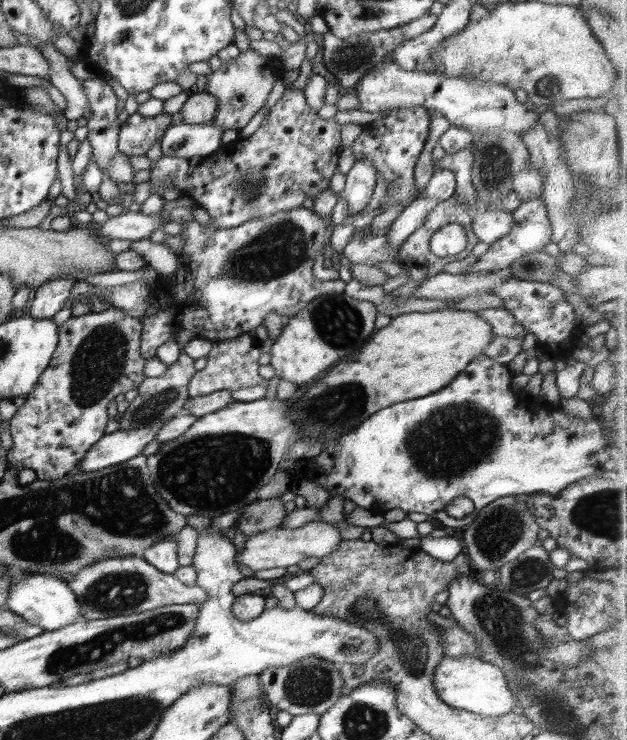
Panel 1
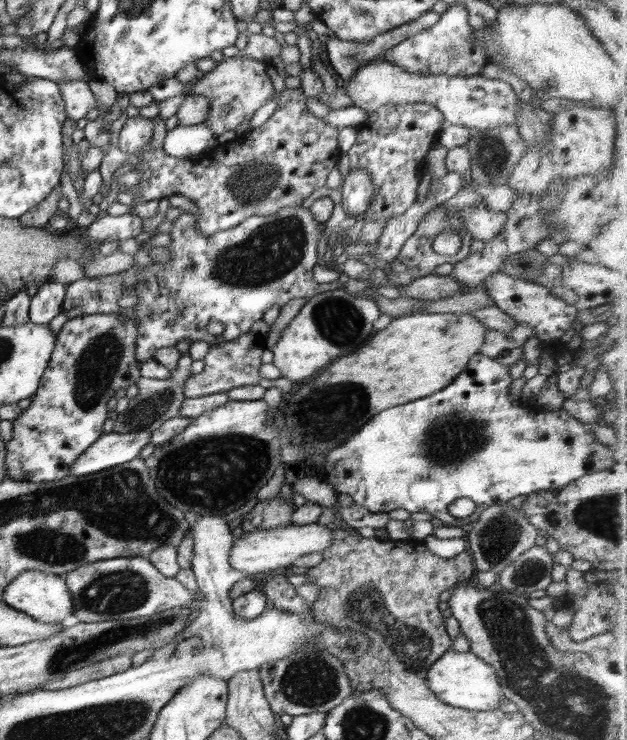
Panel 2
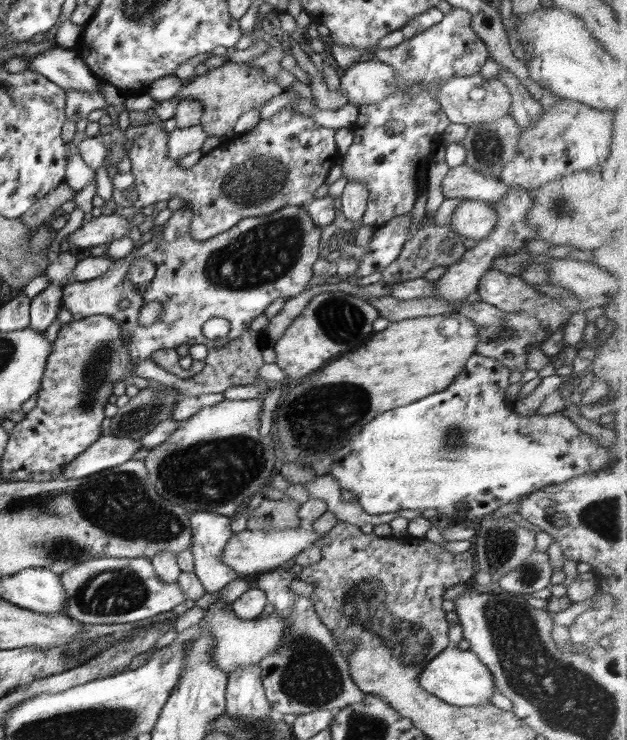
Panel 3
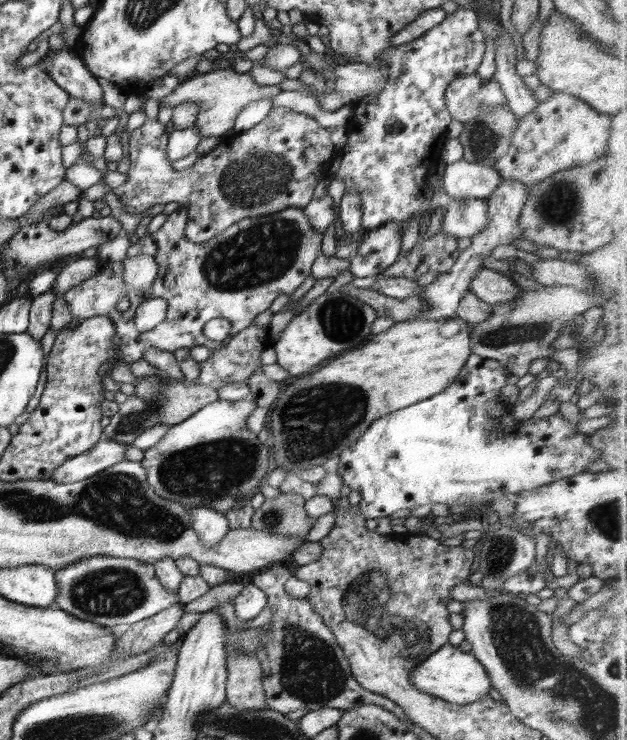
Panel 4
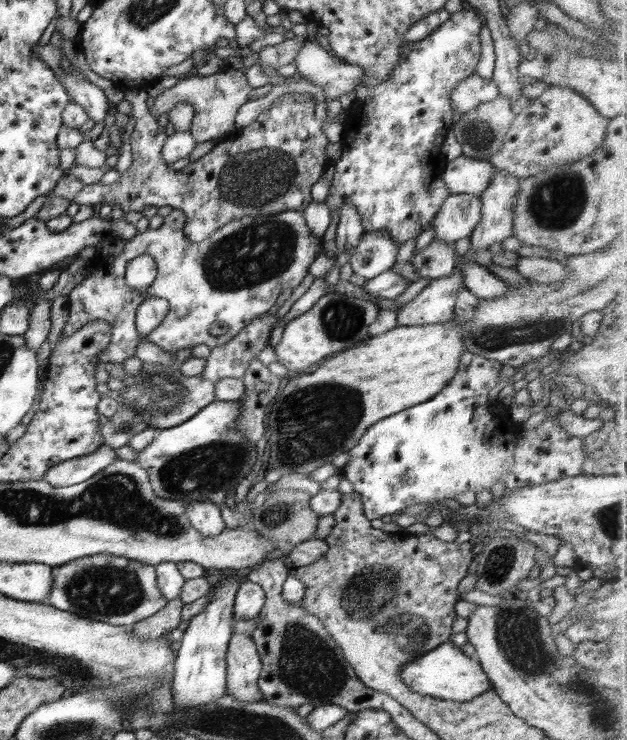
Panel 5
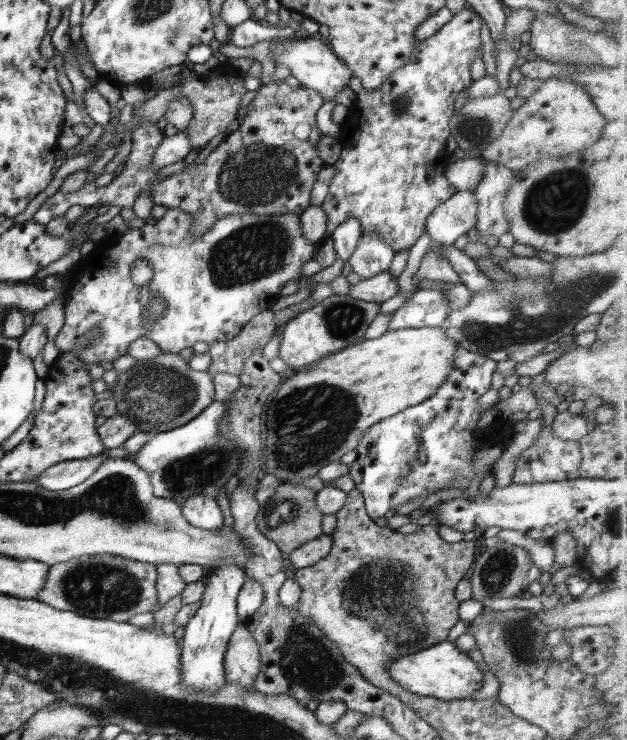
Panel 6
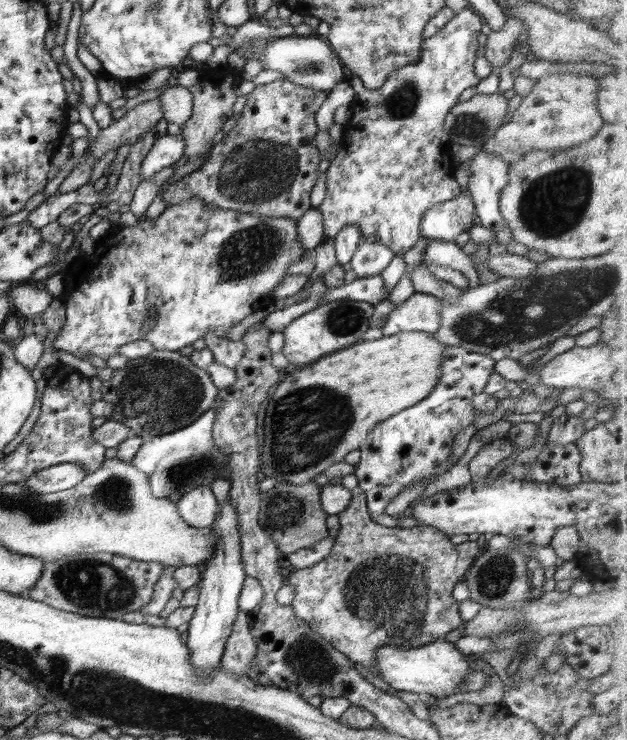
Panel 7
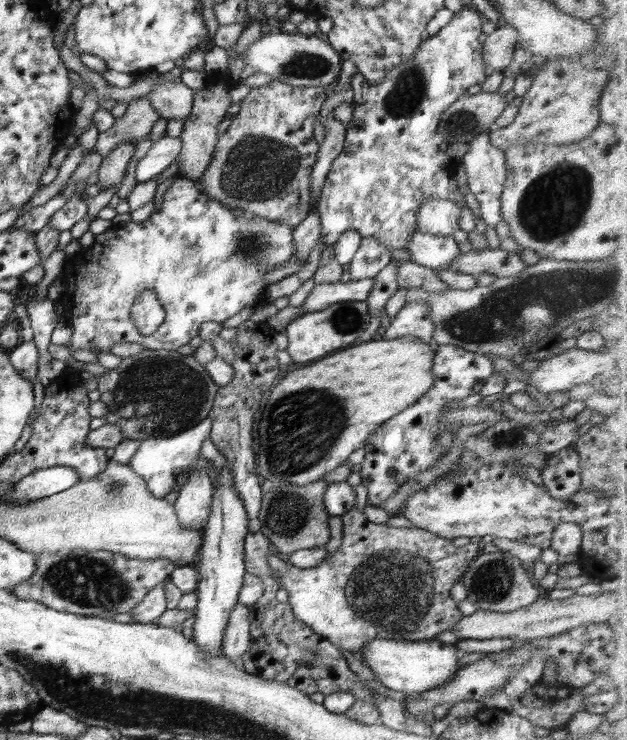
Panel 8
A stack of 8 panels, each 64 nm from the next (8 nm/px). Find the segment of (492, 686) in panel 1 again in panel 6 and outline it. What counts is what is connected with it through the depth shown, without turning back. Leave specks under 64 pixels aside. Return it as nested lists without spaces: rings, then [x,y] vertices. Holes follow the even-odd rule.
[[[448,641],[400,657],[392,657],[392,661],[388,661],[388,672],[392,674],[394,682],[411,694],[444,701],[469,699],[482,687],[484,678],[484,673],[478,668],[475,660]]]

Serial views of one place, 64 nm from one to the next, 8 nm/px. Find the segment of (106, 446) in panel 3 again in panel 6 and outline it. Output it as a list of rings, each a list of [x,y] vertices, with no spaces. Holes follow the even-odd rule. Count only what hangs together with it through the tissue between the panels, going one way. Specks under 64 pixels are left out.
[[[105,451],[104,454],[88,460],[62,461],[44,470],[35,482],[46,490],[68,490],[88,479],[106,459],[108,454]]]

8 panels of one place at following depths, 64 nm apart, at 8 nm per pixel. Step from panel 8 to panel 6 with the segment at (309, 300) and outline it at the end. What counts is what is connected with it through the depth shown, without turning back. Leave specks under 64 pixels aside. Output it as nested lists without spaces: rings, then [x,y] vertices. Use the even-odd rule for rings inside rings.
[[[381,272],[372,278],[362,279],[348,287],[347,295],[366,302],[382,303],[398,294],[398,278],[390,272]]]

